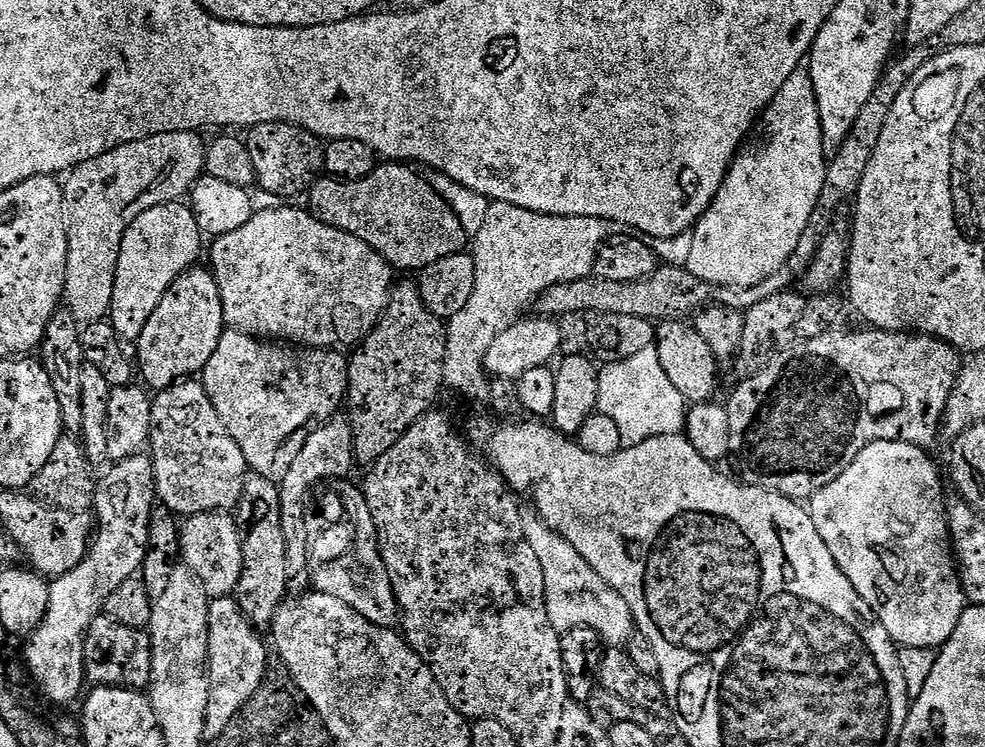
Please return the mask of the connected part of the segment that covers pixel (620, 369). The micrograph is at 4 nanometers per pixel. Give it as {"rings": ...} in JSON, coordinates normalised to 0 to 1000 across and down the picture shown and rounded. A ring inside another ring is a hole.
{"rings":[[[659,463],[608,499],[604,545],[627,570],[635,597],[651,594],[665,584],[680,584],[695,572],[696,537],[669,489],[669,474]]]}

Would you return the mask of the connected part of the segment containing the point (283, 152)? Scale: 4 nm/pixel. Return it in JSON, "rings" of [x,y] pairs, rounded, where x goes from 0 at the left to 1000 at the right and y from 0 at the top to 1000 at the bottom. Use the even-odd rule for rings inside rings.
{"rings":[[[261,166],[251,178],[250,191],[254,217],[260,229],[260,246],[266,256],[276,262],[301,262],[314,250],[318,240],[317,207],[323,193],[322,183],[316,177],[298,166]]]}

